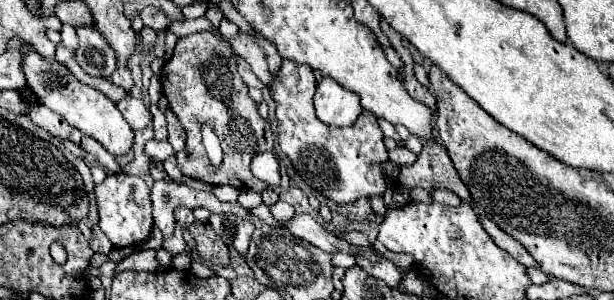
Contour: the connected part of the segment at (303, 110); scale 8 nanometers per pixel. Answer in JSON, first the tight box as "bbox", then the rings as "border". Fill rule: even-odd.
{"bbox":[273,61,387,203],"border":[[[283,61],[283,67],[273,81],[273,99],[277,101],[277,117],[279,117],[279,147],[291,159],[297,173],[309,183],[313,189],[319,189],[325,197],[337,203],[353,203],[359,197],[373,197],[385,193],[385,179],[381,175],[379,163],[387,161],[387,149],[383,145],[383,133],[377,125],[377,117],[373,113],[363,111],[351,127],[329,127],[315,117],[313,95],[315,95],[315,77],[307,65],[297,65],[293,61]]]}

